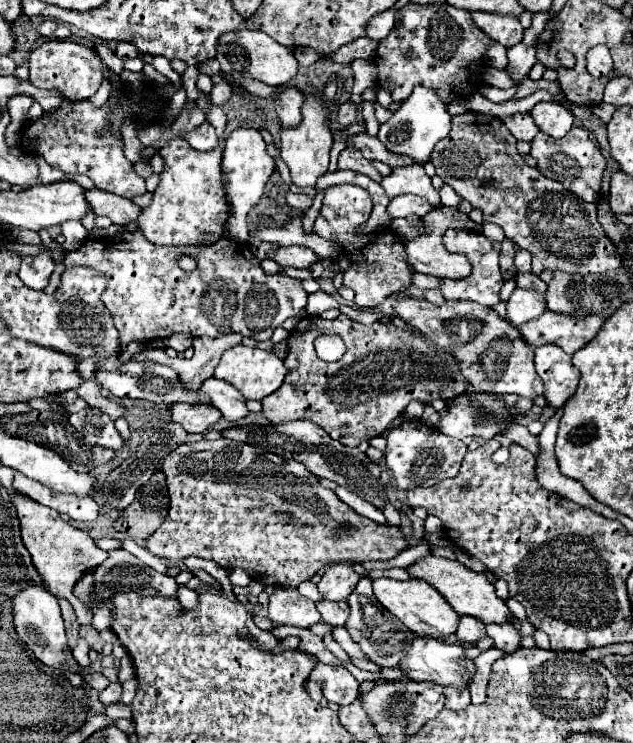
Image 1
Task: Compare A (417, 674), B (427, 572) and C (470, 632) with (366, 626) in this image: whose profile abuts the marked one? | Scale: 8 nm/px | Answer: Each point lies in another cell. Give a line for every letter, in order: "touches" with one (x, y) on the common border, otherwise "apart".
A: touches (406, 652)
B: apart
C: apart

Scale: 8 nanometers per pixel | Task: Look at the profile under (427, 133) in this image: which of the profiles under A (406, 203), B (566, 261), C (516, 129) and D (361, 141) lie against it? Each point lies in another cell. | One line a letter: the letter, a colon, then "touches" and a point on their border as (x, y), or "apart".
A: apart
B: touches (441, 139)
C: apart
D: touches (394, 152)

